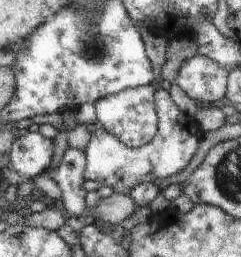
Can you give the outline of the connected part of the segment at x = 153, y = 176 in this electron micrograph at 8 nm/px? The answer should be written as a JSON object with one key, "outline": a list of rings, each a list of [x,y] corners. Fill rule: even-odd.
{"outline":[[[157,87],[154,98],[157,133],[142,147],[128,147],[116,135],[97,125],[85,148],[87,162],[84,171],[85,180],[96,180],[103,186],[112,188],[114,193],[129,195],[130,191],[140,183],[153,183],[156,180],[170,178],[172,174],[182,172],[188,166],[200,144],[198,130],[201,126],[198,126],[190,115],[186,116],[178,110],[178,106],[172,102],[172,97],[167,90]]]}

